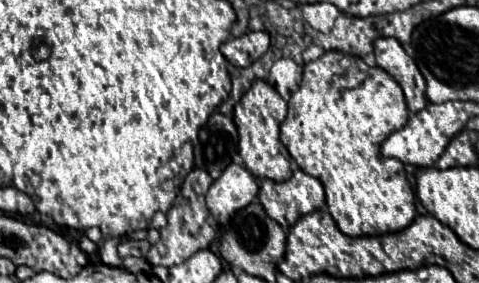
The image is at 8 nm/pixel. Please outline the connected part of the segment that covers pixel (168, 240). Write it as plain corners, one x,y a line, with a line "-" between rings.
189,179
183,183
177,203
167,213
167,221
169,221
169,225
159,231
161,233
159,243
151,245
151,249
147,253
147,261
151,265
163,265
163,267
179,265
185,259
189,259
193,253
197,253
199,249
211,247
217,239
217,227
213,223
209,223
209,209
205,205
205,193
195,189
195,179

